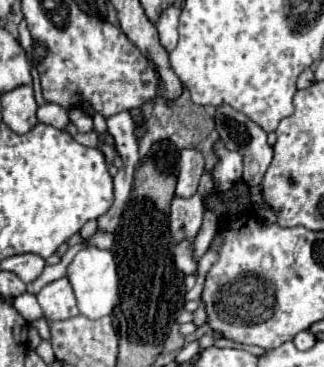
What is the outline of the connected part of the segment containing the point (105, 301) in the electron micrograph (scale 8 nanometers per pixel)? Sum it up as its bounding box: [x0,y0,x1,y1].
[66,247,118,319]

